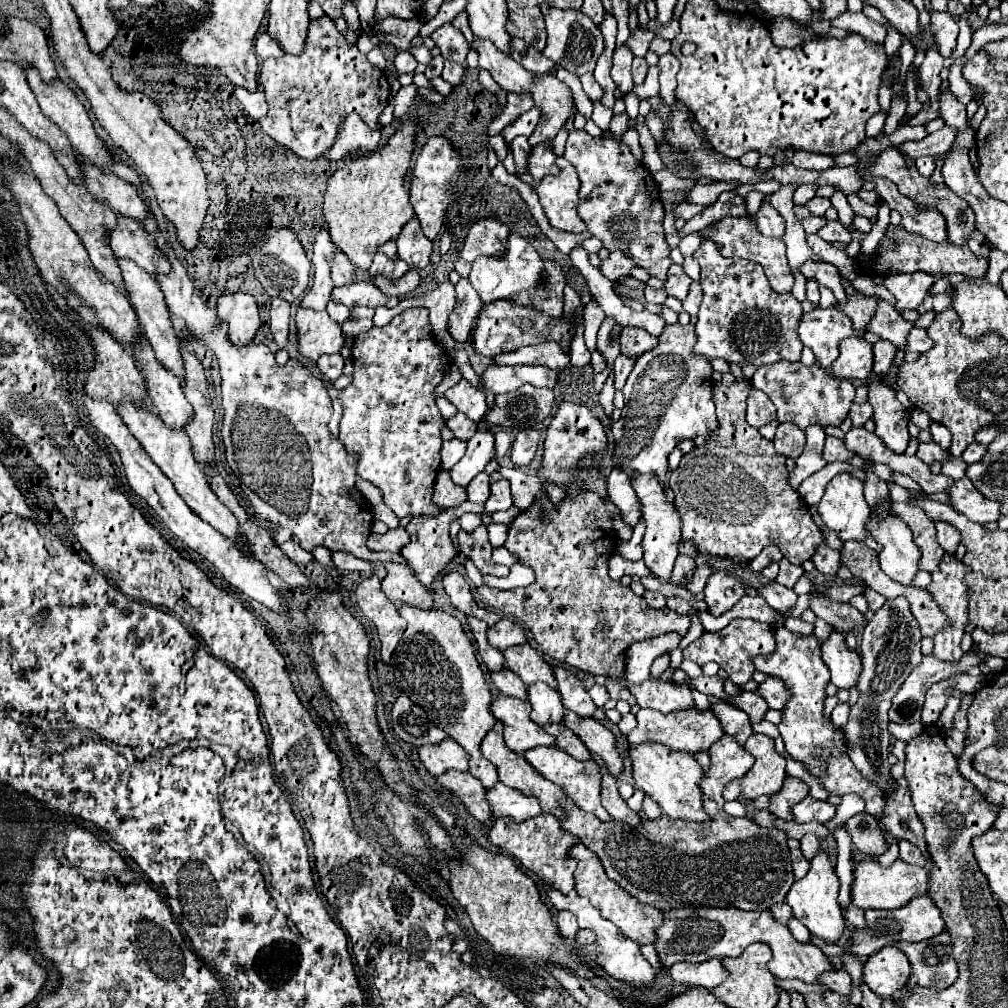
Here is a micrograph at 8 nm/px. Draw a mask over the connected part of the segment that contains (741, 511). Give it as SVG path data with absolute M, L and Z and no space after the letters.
M738 382L734 386L720 384L714 388L714 402L720 426L716 434L708 436L706 446L700 446L690 454L684 454L680 466L670 476L668 486L672 488L674 504L678 504L678 512L682 514L682 538L692 540L696 548L704 554L736 558L734 564L742 564L756 558L762 552L762 548L772 544L778 546L792 564L802 566L806 560L812 560L816 548L826 546L824 532L816 526L808 504L788 484L788 472L784 466L786 458L776 454L772 440L766 440L758 432L758 428L752 428L746 422L746 398L748 384L744 382Z

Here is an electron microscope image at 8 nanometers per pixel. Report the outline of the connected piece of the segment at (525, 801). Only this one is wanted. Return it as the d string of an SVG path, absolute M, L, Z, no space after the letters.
M498 782L494 788L490 788L486 796L490 798L494 818L510 816L516 822L522 822L522 820L528 820L528 818L542 814L542 806L540 806L538 798L524 794L516 788L510 788L502 782Z

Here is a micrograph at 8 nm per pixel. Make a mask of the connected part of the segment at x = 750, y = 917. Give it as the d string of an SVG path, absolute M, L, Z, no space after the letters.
M684 908L680 916L676 916L676 910L670 910L666 912L666 922L658 928L656 950L662 964L670 968L676 962L704 962L714 956L736 958L752 942L766 942L772 948L768 970L780 980L798 978L818 984L822 972L836 970L818 946L796 942L786 926L770 918L770 912L744 912L740 908Z

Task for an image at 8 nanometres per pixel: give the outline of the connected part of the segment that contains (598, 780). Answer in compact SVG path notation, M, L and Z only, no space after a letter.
M538 746L534 750L528 750L524 752L526 760L534 766L534 770L538 770L546 780L554 782L556 786L560 786L566 796L570 800L574 800L574 804L578 808L582 808L584 812L590 812L594 814L596 818L600 818L602 822L610 822L610 814L606 810L602 810L602 772L600 772L600 766L596 760L586 760L586 762L580 762L576 758L572 758L570 754L558 750L558 748L548 748L548 746Z

